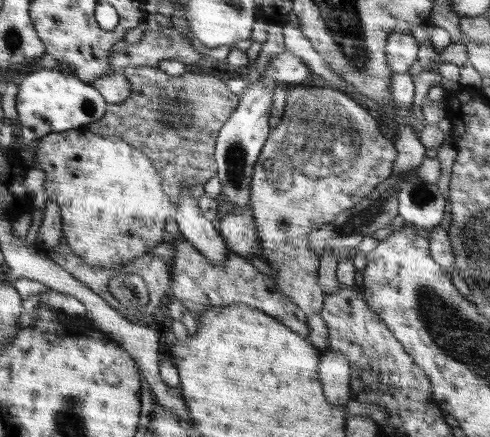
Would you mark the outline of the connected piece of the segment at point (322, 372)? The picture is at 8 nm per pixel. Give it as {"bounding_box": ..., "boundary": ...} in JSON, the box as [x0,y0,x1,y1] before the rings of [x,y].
{"bounding_box":[317,351,351,405],"boundary":[[[324,351],[317,373],[319,381],[323,383],[325,399],[331,405],[346,405],[351,398],[349,390],[351,368],[347,357],[339,352]]]}

